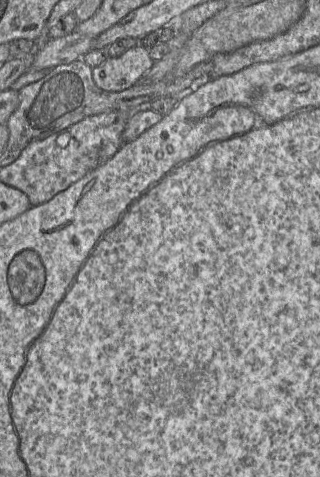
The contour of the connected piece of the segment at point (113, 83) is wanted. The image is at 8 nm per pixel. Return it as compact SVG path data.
M138 43L119 57L109 57L104 63L92 68L92 78L95 84L102 90L119 92L130 88L138 82L154 65L148 49Z

